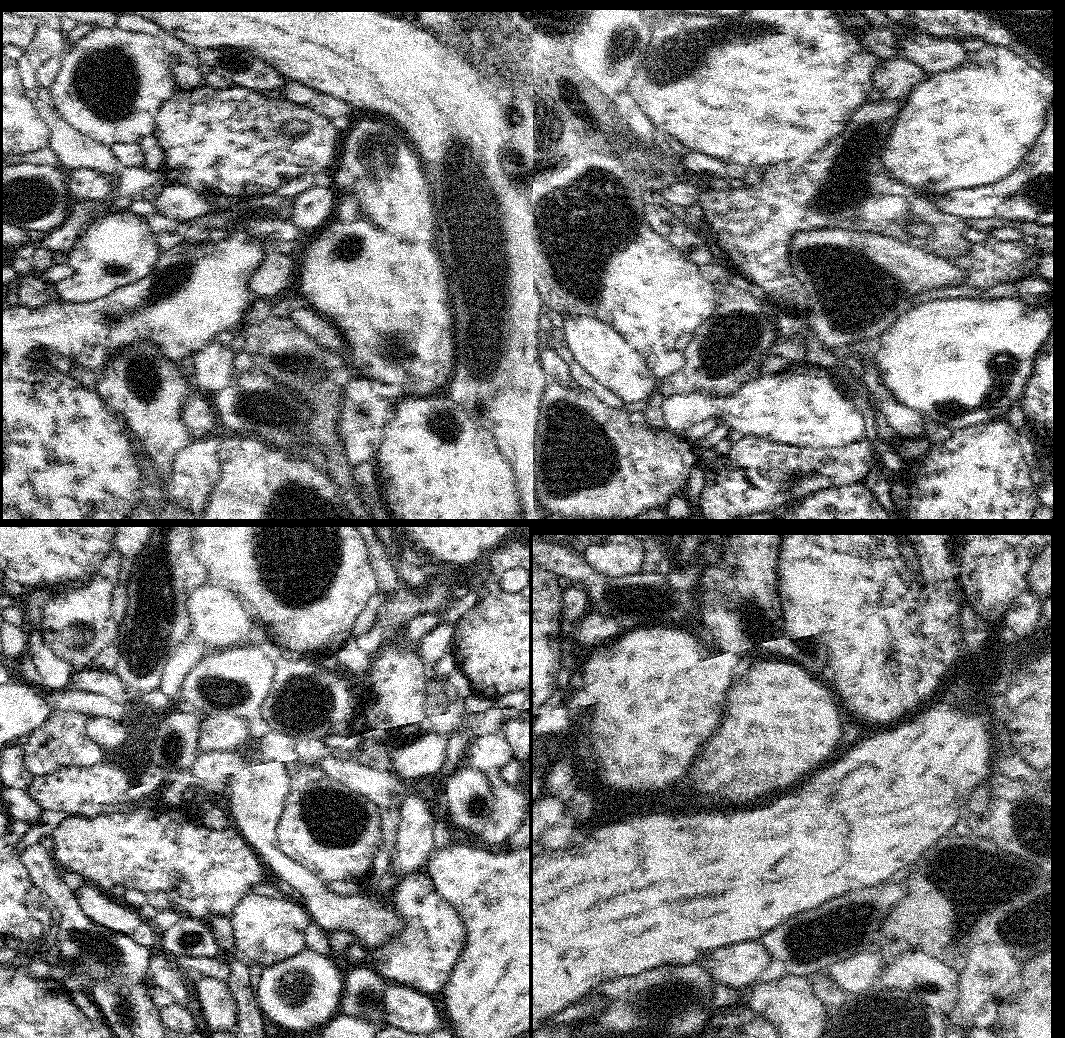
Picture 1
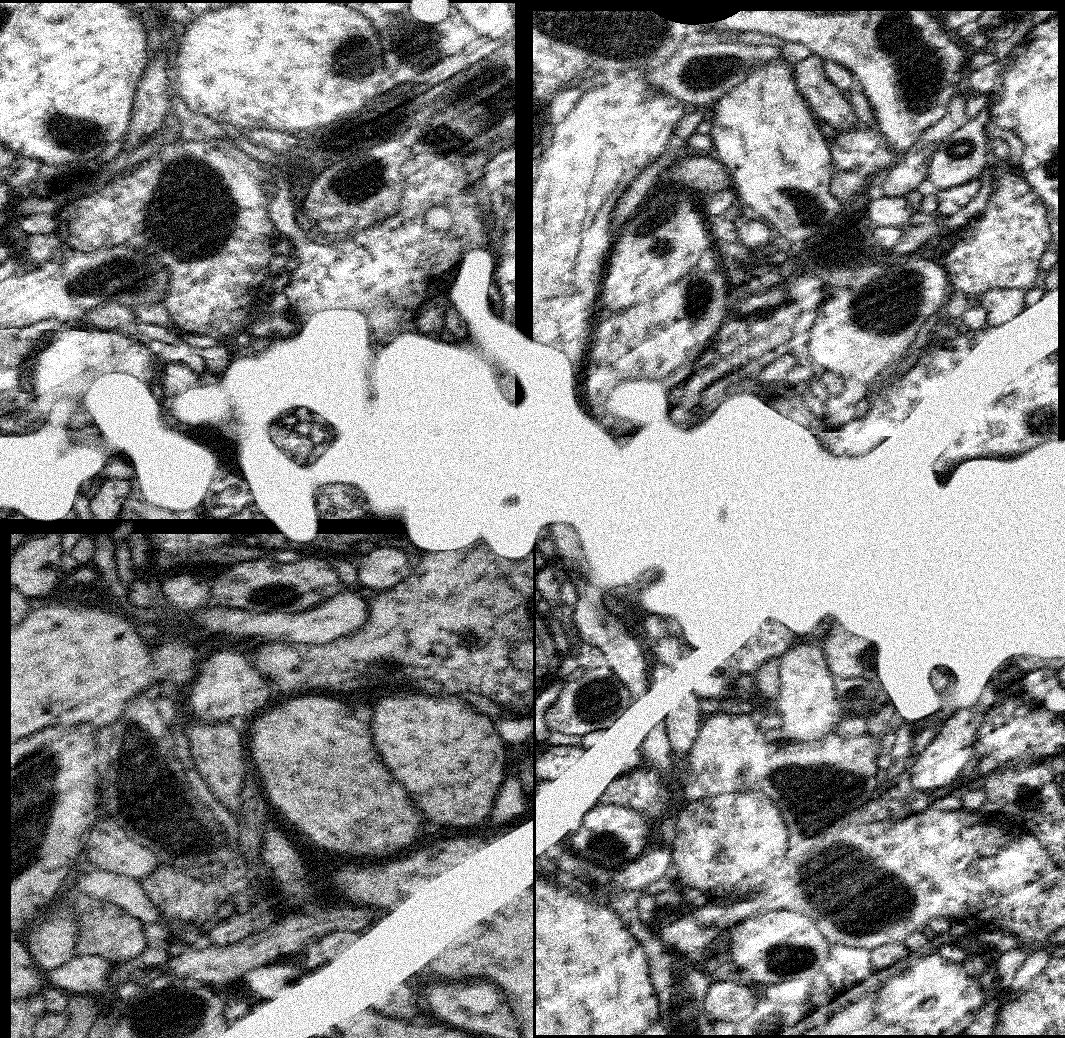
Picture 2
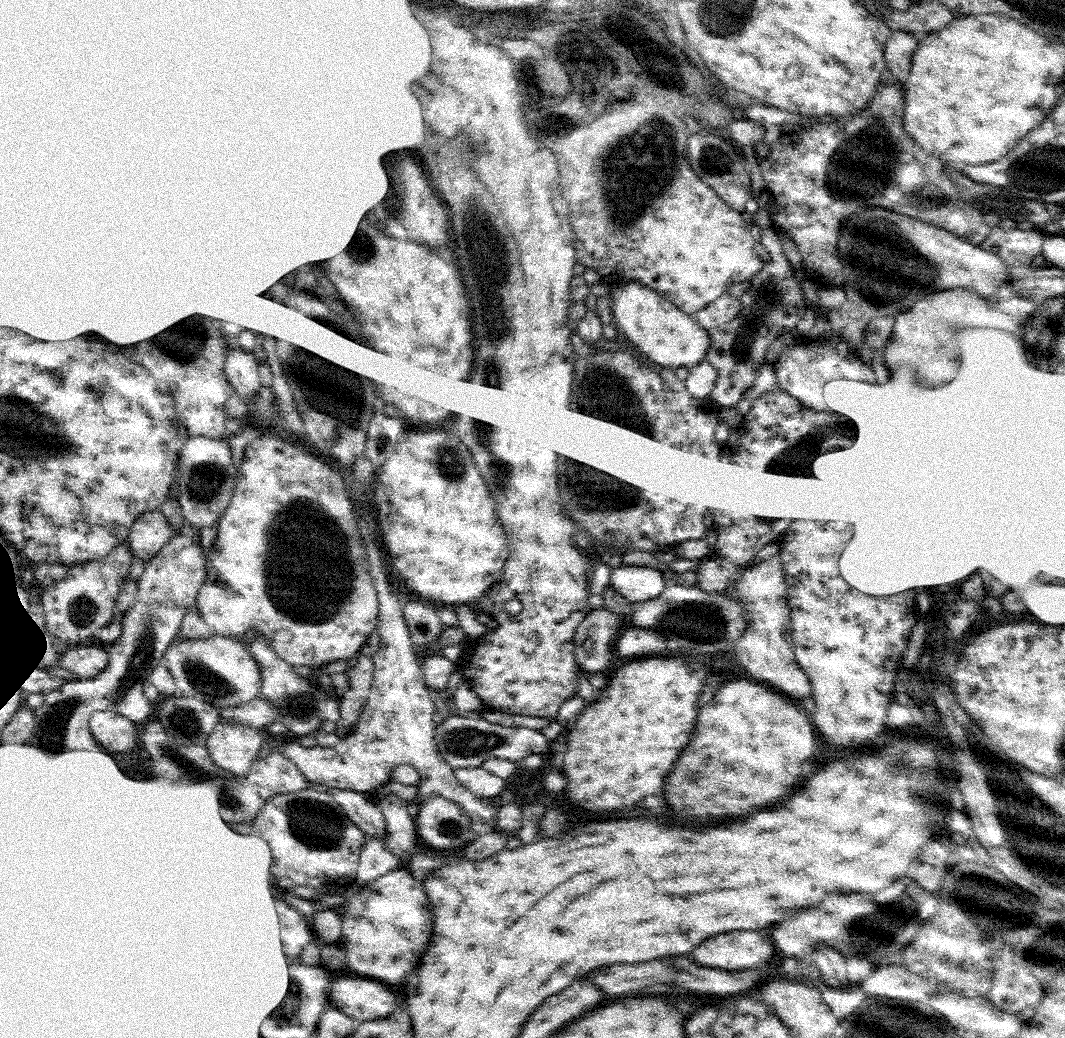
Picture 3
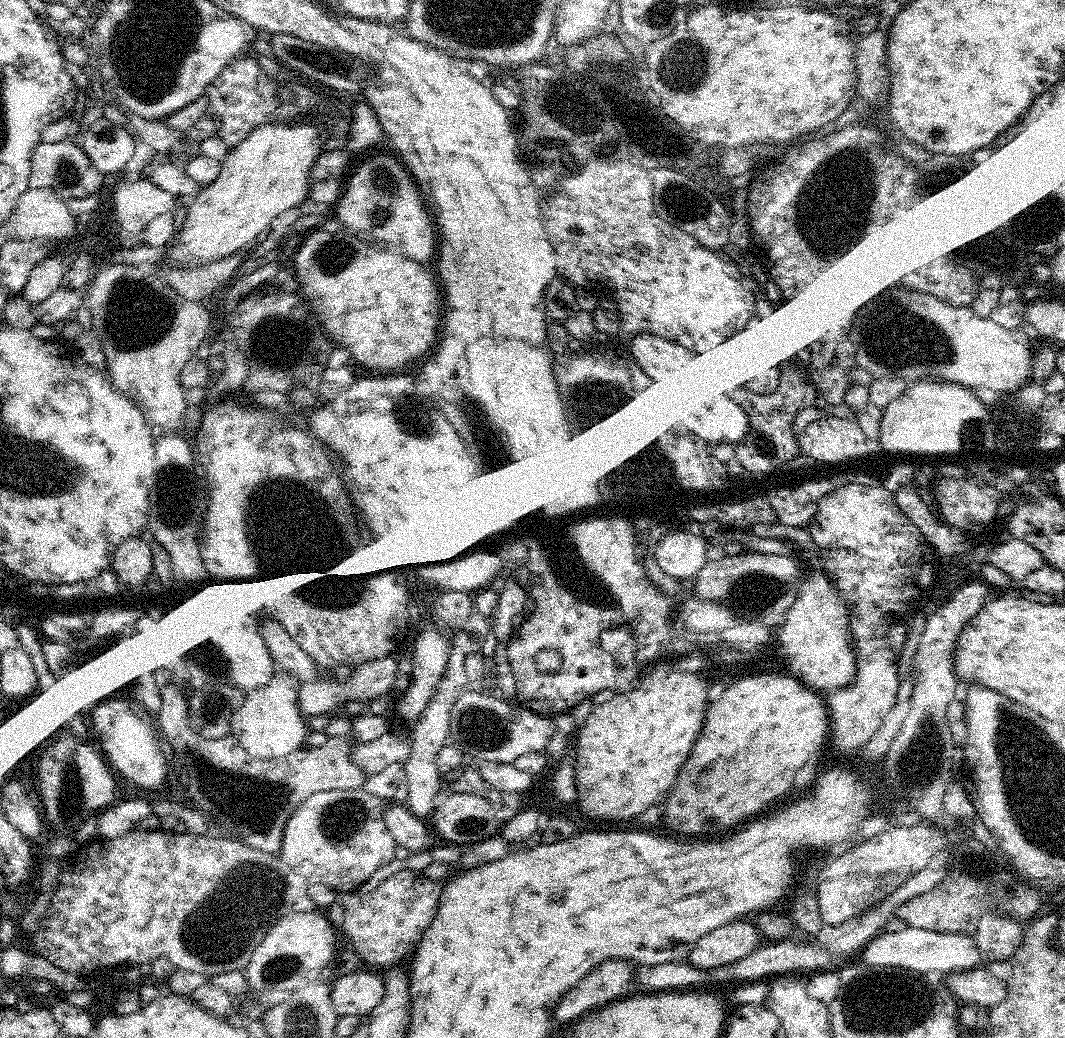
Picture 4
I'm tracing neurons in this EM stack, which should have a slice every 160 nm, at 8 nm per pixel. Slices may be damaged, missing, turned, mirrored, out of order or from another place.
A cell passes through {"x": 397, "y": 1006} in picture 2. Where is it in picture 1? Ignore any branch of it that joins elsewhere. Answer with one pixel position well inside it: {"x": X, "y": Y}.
{"x": 739, "y": 965}

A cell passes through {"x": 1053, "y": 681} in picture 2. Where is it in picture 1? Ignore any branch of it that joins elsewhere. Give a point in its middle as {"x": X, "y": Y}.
{"x": 11, "y": 774}

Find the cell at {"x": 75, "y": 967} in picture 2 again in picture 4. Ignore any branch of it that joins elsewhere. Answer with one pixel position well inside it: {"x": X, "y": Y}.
{"x": 951, "y": 955}

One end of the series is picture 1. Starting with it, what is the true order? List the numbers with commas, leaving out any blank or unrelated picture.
1, 3, 4, 2

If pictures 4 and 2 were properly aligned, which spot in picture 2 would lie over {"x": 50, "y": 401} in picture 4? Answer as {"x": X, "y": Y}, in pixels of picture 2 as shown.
{"x": 995, "y": 421}

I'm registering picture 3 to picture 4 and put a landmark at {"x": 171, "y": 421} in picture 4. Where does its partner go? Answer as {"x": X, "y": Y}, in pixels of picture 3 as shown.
{"x": 212, "y": 424}

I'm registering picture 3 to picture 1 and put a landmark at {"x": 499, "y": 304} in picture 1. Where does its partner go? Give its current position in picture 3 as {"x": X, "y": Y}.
{"x": 513, "y": 279}

